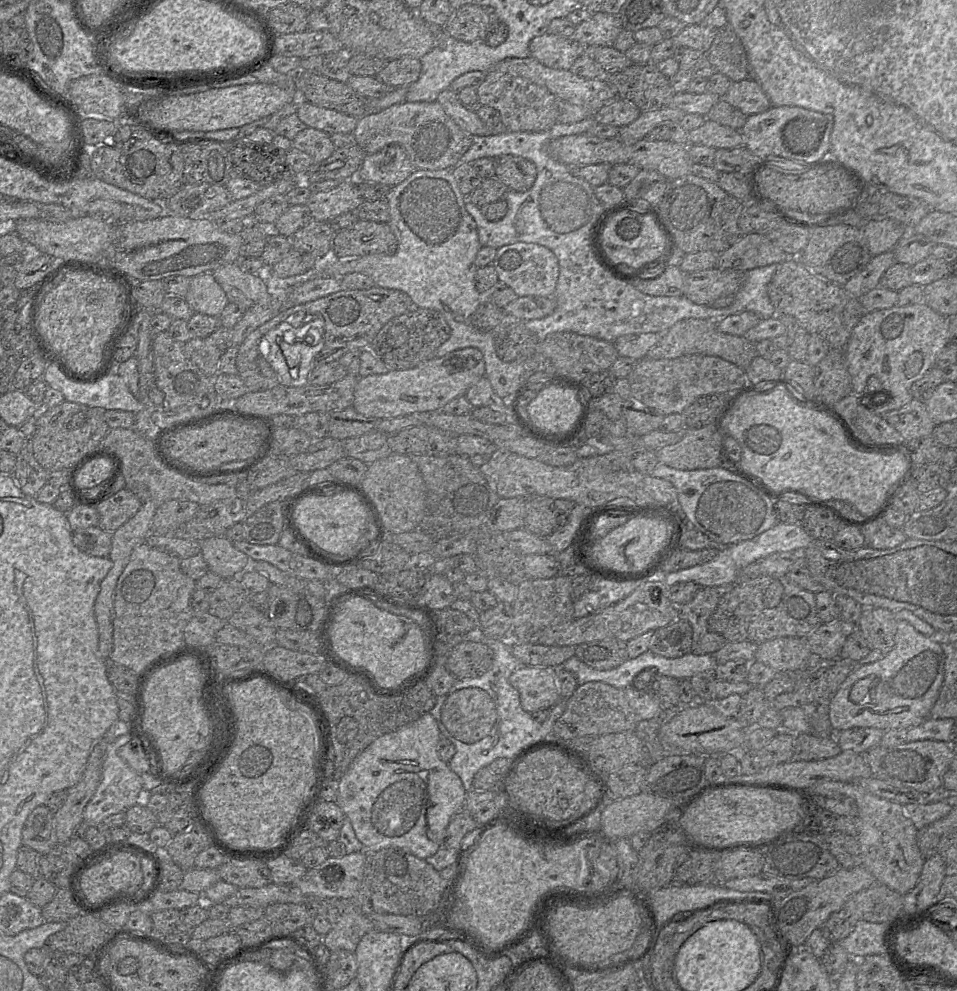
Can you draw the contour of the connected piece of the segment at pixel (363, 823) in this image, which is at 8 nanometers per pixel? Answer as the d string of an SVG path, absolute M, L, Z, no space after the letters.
M430 712L425 713L417 720L375 739L354 759L346 772L338 780L338 791L335 802L343 811L345 818L350 820L354 833L363 845L365 852L375 852L388 847L398 847L421 859L426 859L434 855L442 847L442 840L447 826L455 814L464 808L467 791L459 776L452 771L448 763L439 757L438 743L440 738L441 732L436 719Z

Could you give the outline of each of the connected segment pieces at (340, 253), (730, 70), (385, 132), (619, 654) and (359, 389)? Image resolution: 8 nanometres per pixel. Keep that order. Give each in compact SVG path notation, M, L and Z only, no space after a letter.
M358 219L353 225L336 232L332 243L332 253L340 259L348 259L368 254L393 254L397 247L397 238L388 223Z
M730 25L717 30L705 58L732 82L752 78L746 48Z
M404 101L378 113L365 114L358 118L352 134L366 154L397 144L405 149L416 169L424 170L454 169L472 144L472 136L464 132L436 101Z
M604 638L575 646L575 656L589 667L611 670L628 659L626 643L616 638Z
M477 348L458 349L443 357L431 357L417 366L389 370L385 374L359 376L352 408L378 420L441 410L485 376L483 354Z

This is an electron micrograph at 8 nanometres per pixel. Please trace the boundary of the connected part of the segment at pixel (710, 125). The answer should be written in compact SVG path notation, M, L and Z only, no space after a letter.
M711 119L688 132L690 145L701 145L715 149L733 149L744 146L744 137L740 130L734 130L723 126Z

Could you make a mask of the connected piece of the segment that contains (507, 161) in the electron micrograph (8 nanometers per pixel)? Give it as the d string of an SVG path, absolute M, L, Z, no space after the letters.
M504 155L495 161L495 178L508 190L528 191L535 183L537 169L533 162L521 156Z

